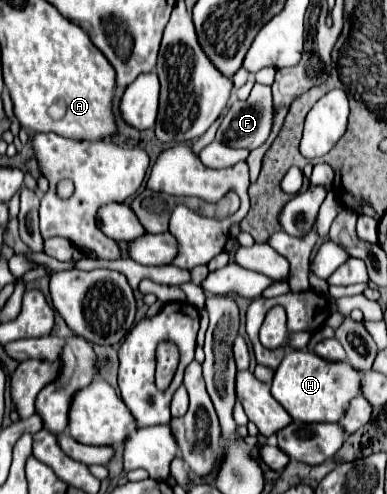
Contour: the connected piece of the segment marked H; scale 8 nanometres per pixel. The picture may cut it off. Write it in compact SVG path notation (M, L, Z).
M291 349L275 371L271 393L283 405L283 409L295 419L303 423L337 423L351 399L361 395L363 375L349 361L327 361L311 351Z

